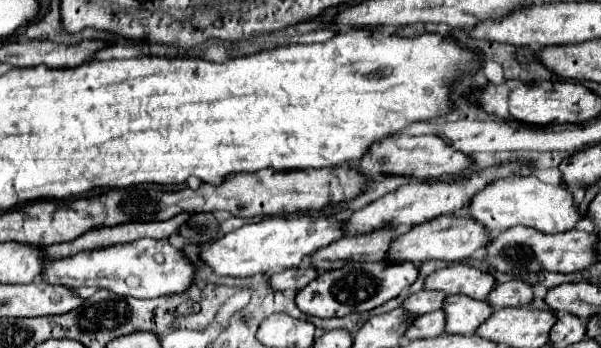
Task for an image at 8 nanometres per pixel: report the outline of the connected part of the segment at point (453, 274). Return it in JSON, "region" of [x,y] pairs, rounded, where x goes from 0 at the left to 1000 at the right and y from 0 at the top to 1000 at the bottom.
{"region":[[[757,756],[740,773],[730,773],[707,802],[710,830],[737,836],[744,848],[770,842],[800,865],[810,859],[820,819],[824,819],[824,796],[817,784],[790,773],[774,756]]]}

